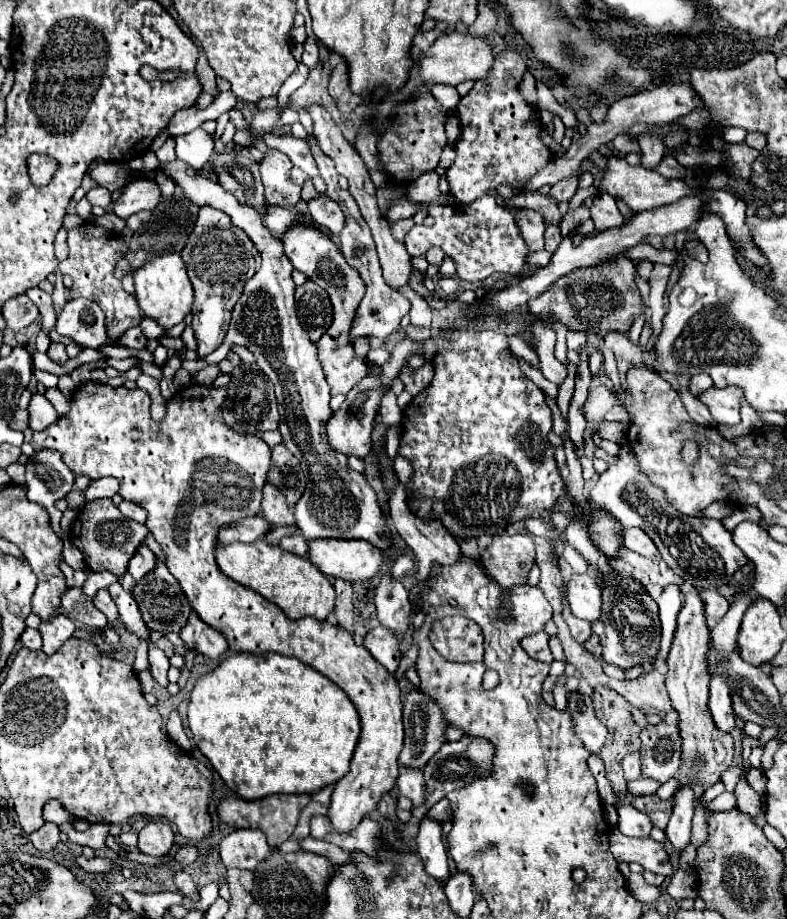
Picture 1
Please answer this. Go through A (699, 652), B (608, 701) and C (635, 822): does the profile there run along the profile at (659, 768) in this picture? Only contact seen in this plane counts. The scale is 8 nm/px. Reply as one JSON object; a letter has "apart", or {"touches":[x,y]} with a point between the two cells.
{"A":{"touches":[681,749]},"B":{"touches":[638,738]},"C":"apart"}

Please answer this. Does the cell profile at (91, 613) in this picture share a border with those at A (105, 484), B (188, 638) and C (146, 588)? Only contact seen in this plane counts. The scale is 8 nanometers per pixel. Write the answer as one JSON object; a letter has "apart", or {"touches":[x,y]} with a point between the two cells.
{"A":"apart","B":"apart","C":"apart"}

